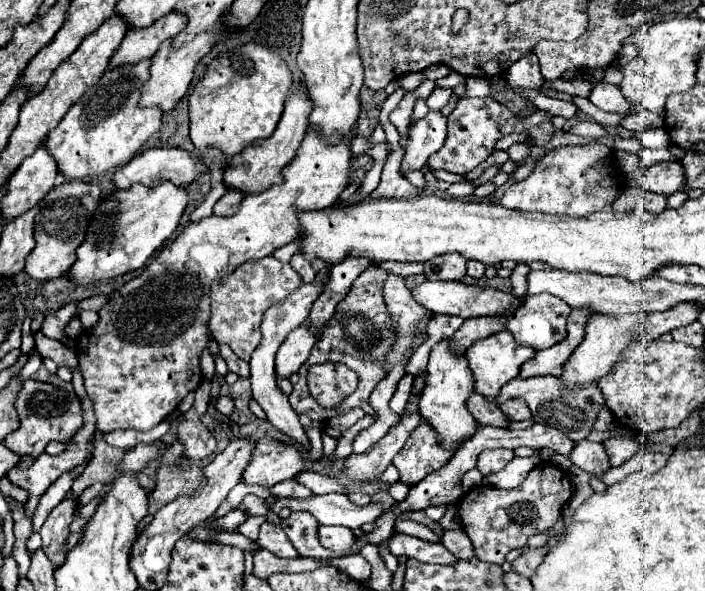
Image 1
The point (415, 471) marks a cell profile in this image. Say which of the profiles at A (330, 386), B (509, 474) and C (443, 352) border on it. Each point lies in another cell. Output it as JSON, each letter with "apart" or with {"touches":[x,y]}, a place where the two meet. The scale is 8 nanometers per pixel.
{"A":"apart","B":"apart","C":{"touches":[438,436]}}

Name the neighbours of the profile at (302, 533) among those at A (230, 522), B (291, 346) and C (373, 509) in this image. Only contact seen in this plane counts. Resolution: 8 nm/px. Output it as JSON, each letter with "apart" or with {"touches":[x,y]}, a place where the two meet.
{"A":"apart","B":"apart","C":{"touches":[308,513]}}

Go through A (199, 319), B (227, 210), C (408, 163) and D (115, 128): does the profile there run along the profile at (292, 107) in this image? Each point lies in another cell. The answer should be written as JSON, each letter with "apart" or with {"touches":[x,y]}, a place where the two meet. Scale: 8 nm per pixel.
{"A":{"touches":[282,170]},"B":{"touches":[237,190]},"C":"apart","D":"apart"}

